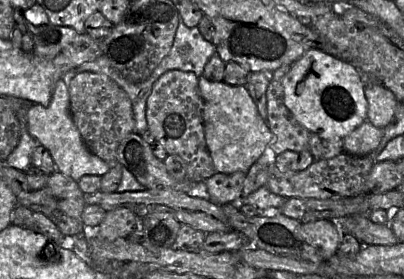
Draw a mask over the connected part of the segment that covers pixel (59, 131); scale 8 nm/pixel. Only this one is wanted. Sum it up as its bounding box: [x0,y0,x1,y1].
[27,78,110,181]

